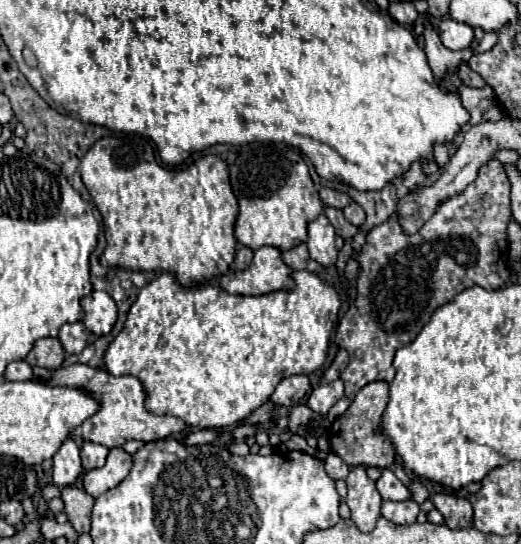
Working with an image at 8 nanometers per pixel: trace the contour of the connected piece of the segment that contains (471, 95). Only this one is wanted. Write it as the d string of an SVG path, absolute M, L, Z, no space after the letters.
M463 86L459 96L461 96L463 108L471 114L471 124L479 124L481 114L495 104L495 94L493 94L491 86L483 86L483 88Z

